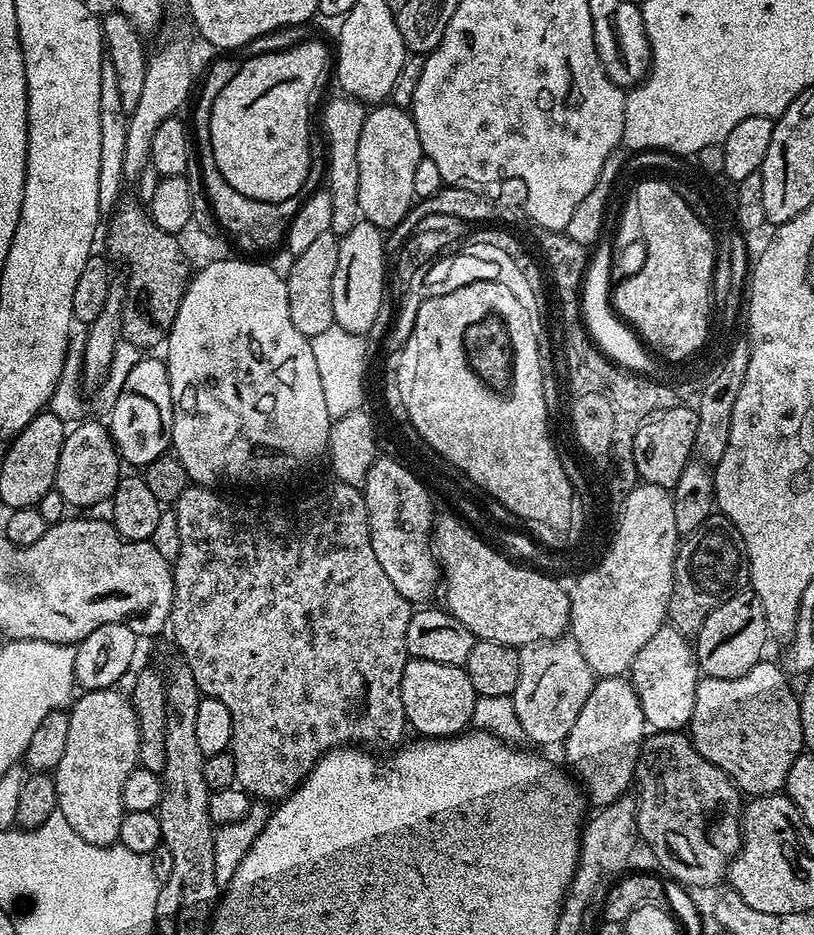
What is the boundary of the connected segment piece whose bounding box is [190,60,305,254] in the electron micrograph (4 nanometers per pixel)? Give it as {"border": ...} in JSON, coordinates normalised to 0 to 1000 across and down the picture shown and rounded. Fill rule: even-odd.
{"border":[[[265,64],[257,71],[256,78],[251,81],[251,91],[247,94],[244,91],[243,102],[240,104],[241,117],[236,120],[233,137],[238,142],[238,161],[244,167],[251,206],[256,211],[259,228],[269,243],[283,253],[284,260],[300,268],[296,271],[310,272],[305,270],[329,270],[333,265],[339,265],[343,261],[345,264],[350,260],[354,243],[361,229],[366,229],[375,206],[367,205],[342,216],[327,216],[317,212],[302,212],[302,207],[292,207],[292,203],[287,203],[287,199],[283,199],[278,190],[273,190],[263,173],[263,156],[258,152],[258,118],[263,113],[263,105],[273,101],[273,92],[278,92],[278,88],[287,83],[291,72],[291,65],[285,64]]]}

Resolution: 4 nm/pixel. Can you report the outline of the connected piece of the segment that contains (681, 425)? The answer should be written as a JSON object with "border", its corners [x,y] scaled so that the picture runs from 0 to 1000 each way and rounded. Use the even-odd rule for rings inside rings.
{"border":[[[832,434],[791,450],[779,468],[779,498],[781,499],[783,510],[790,517],[813,520],[822,524],[828,522],[838,508],[838,503],[843,502],[845,494],[851,491],[854,464],[857,459],[857,445],[859,443],[854,435],[839,436],[839,434]]]}

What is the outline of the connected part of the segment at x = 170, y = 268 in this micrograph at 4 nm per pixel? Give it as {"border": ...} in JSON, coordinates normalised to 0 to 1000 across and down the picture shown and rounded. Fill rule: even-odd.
{"border":[[[157,212],[151,213],[136,231],[130,252],[131,273],[154,280],[157,287],[149,360],[167,372],[189,374],[205,363],[217,339],[222,321],[231,308],[236,289],[217,253],[198,244],[182,230],[181,224]]]}

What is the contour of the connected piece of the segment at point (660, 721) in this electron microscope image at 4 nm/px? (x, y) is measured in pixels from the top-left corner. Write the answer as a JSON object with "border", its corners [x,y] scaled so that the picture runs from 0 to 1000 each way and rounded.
{"border":[[[817,670],[784,695],[774,716],[774,726],[781,735],[784,751],[789,755],[792,775],[808,783],[834,783],[844,780],[853,764],[855,732],[862,725],[855,709],[855,694],[846,681],[833,673]]]}

